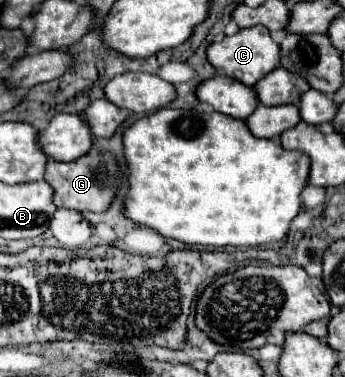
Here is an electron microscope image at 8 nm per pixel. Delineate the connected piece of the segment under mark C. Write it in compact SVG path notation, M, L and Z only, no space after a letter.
M258 25L258 27L240 29L238 33L208 45L206 57L216 69L222 69L226 77L236 79L236 81L252 87L256 81L260 81L266 73L270 73L276 67L276 63L278 63L278 45L272 41L270 31L262 25Z

